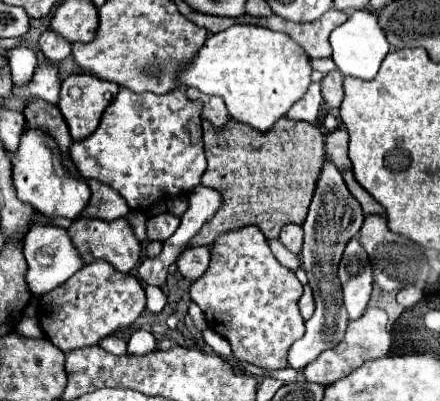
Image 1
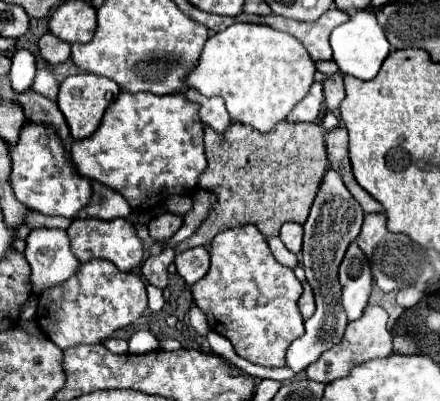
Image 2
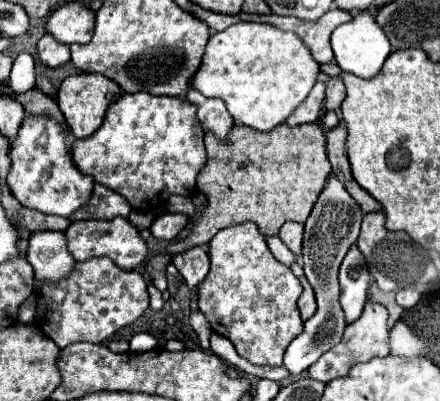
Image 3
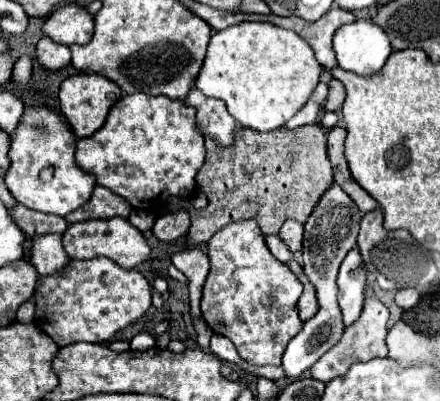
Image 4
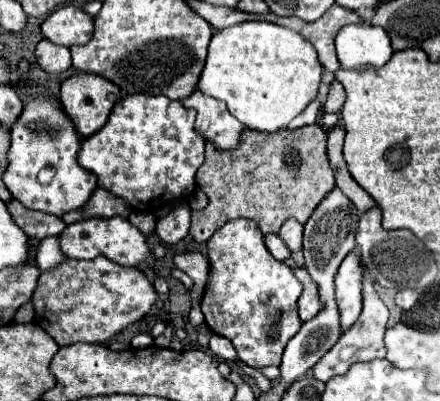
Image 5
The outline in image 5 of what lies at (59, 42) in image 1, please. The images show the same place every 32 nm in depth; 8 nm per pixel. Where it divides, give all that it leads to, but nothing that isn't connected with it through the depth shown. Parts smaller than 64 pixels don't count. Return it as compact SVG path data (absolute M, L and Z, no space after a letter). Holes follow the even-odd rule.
M42 38L36 46L36 60L40 64L40 68L44 68L50 74L58 74L64 72L72 66L70 62L70 50L66 46L58 46L54 42L48 42L46 38Z

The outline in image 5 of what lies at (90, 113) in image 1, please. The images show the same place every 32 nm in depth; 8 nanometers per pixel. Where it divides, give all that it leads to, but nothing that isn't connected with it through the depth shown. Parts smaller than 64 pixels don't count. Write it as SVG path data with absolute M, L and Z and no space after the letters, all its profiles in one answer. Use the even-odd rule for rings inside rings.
M84 72L74 74L74 76L66 78L60 88L60 104L62 104L64 112L70 116L76 132L84 138L92 136L106 124L108 114L118 100L120 100L120 88L98 74L84 74Z

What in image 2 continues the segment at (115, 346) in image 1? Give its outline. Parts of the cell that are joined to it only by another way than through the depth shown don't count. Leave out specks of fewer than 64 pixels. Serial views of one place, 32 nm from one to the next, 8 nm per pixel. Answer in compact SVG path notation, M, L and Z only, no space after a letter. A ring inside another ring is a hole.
M108 338L102 342L104 348L108 348L112 354L124 354L128 352L128 342L126 340L118 340L118 338Z

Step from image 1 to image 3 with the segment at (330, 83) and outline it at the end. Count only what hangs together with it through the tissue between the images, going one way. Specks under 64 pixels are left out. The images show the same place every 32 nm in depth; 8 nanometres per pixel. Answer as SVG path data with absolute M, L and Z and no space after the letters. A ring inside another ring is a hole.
M332 76L326 82L326 110L338 110L344 100L344 82L340 76Z

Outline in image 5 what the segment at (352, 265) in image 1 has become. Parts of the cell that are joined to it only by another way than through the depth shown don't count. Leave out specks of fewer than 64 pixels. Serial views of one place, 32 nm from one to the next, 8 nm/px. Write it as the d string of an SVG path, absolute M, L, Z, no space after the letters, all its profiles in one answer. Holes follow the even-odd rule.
M350 252L336 274L336 302L340 308L342 330L348 330L362 312L362 282L364 268L360 256Z

